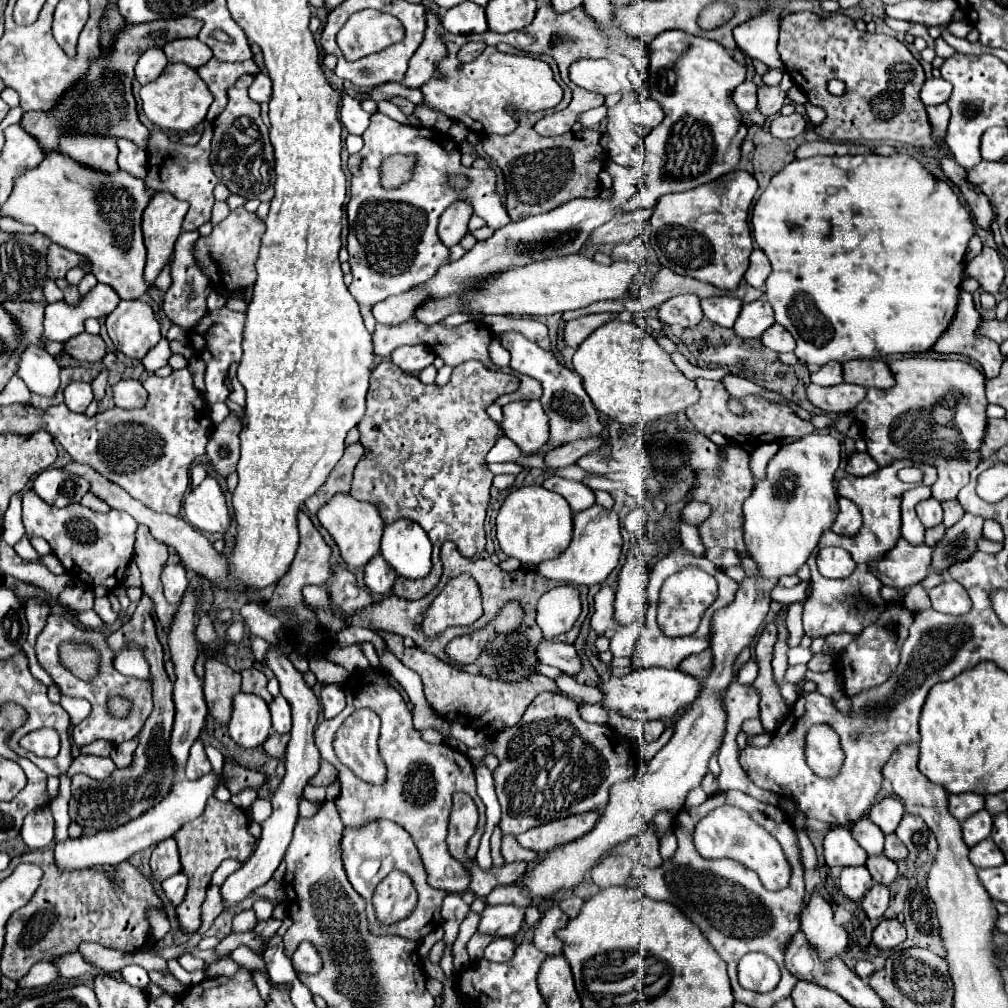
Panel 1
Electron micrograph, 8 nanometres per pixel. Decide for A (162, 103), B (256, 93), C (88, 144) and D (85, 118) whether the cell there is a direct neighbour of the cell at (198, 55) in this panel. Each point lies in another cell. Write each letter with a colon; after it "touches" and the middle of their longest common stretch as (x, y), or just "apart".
A: touches (184, 63)
B: apart
C: apart
D: touches (178, 38)

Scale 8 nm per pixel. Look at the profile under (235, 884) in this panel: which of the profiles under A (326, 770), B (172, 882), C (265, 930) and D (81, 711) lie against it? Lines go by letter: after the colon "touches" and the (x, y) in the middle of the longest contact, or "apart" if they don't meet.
A: touches (315, 773)
B: apart
C: apart
D: apart

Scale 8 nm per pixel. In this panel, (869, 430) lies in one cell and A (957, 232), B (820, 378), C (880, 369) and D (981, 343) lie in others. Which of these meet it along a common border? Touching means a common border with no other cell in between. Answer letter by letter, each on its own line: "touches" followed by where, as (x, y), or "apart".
A: touches (908, 354)
B: apart
C: touches (893, 378)
D: touches (950, 355)

